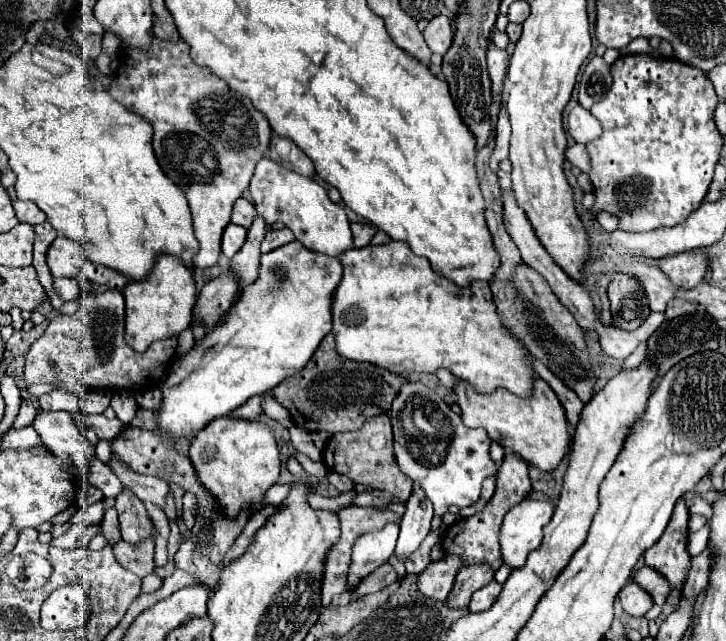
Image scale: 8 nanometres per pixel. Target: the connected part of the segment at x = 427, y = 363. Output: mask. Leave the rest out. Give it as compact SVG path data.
M403 241L349 249L339 255L339 261L343 265L343 277L331 301L331 333L335 335L335 349L341 357L375 363L399 375L411 371L435 373L439 367L447 367L455 377L469 381L481 393L491 393L497 387L505 387L523 397L531 393L533 369L525 357L525 345L503 329L487 281L471 281L467 287L461 287L435 273L429 261L413 255Z

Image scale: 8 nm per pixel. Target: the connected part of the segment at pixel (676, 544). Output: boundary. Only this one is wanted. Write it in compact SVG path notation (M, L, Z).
M679 499L675 503L675 511L665 533L653 547L649 547L643 553L645 563L657 569L673 589L683 587L683 581L691 565L691 557L687 553L687 521L689 509L685 501Z

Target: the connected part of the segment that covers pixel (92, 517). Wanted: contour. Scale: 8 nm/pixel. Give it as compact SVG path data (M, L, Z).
M103 502L95 503L87 508L80 508L69 520L71 524L87 521L90 523L100 523L104 516Z

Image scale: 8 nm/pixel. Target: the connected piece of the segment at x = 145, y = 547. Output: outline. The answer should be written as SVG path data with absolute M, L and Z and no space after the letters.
M119 541L113 545L115 557L121 565L125 565L129 571L133 571L135 575L149 575L155 569L153 563L153 549L149 549L149 541L141 541L141 543L127 543L127 541Z

